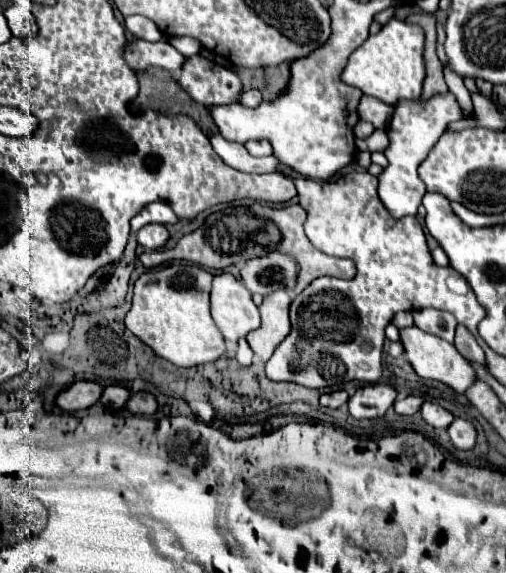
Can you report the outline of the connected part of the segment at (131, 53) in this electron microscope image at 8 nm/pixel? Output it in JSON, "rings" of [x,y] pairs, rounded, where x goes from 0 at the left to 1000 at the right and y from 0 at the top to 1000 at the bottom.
{"rings":[[[261,68],[245,82],[245,103],[265,127],[285,127],[296,117],[324,117],[336,124],[352,124],[364,110],[364,96],[356,96],[332,72],[285,72]]]}

